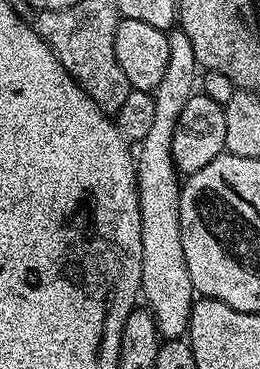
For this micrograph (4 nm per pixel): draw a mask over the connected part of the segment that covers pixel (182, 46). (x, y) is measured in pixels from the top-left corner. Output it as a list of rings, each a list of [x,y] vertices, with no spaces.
[[[174,27],[168,30],[168,34],[167,72],[163,74],[163,80],[159,83],[159,87],[152,92],[155,103],[155,119],[151,119],[151,128],[147,131],[147,135],[140,138],[141,150],[138,148],[135,153],[137,194],[141,208],[141,234],[143,235],[143,275],[141,276],[140,296],[155,319],[158,334],[165,339],[181,339],[186,336],[189,328],[189,316],[193,310],[195,294],[191,275],[187,275],[187,259],[183,255],[183,239],[179,223],[179,199],[181,198],[182,182],[179,180],[177,169],[173,166],[171,139],[175,139],[175,123],[179,123],[179,115],[183,111],[183,107],[198,92],[199,66],[195,59],[195,47],[191,47],[191,39],[184,29]]]

